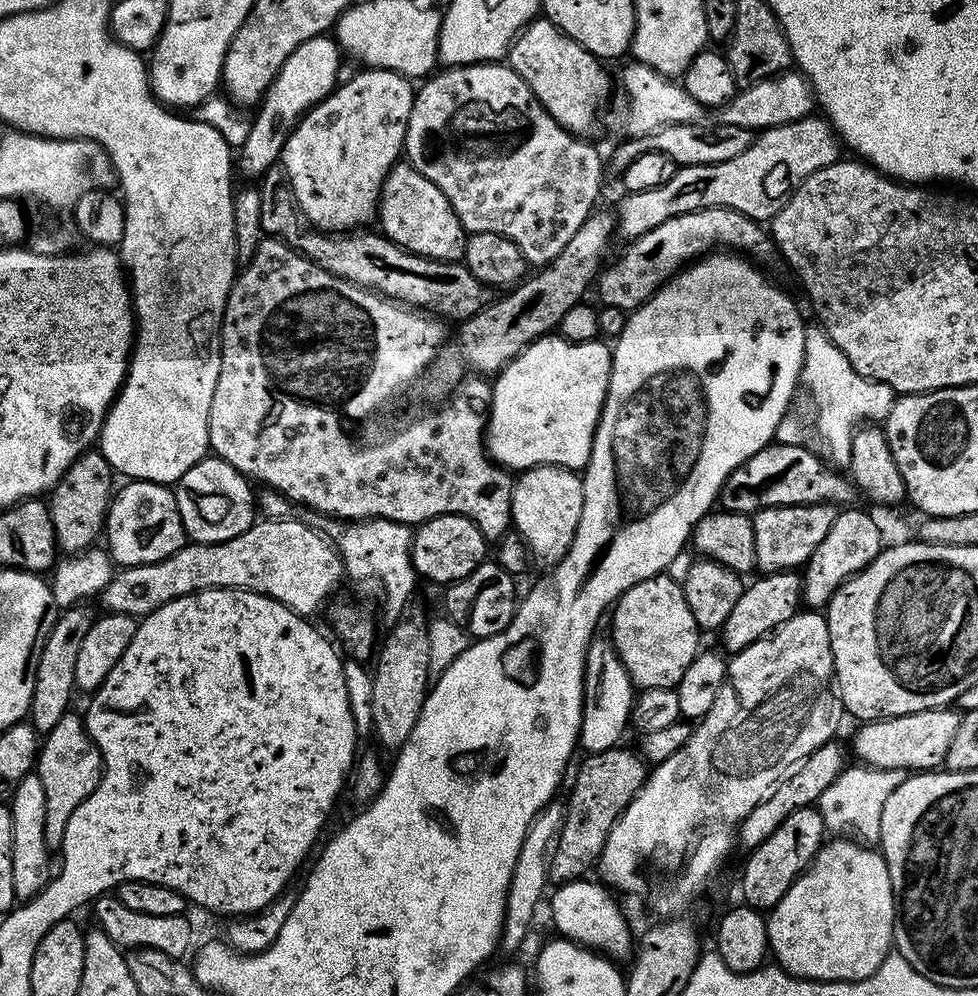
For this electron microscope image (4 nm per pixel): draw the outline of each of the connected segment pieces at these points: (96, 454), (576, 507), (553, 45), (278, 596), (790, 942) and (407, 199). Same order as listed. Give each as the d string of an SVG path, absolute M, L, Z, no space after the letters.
M89 450L80 455L56 483L50 493L50 511L56 546L61 553L77 554L97 543L96 535L105 531L108 506L114 495L112 479L114 473L104 455L98 450Z
M543 464L540 468L529 468L519 473L512 485L512 528L526 545L531 559L544 566L555 566L568 553L578 522L582 518L584 505L584 481L571 468L555 468L553 464Z
M546 18L531 20L508 49L506 63L519 74L536 95L536 101L573 134L588 134L596 124L596 111L608 100L614 80L590 50L570 38Z
M264 518L253 523L252 527L246 529L242 534L238 534L234 538L230 538L226 542L218 542L217 544L198 544L195 542L185 543L183 548L177 550L174 554L170 554L170 558L162 558L162 562L150 562L142 566L134 566L133 568L120 568L119 571L113 575L112 579L108 581L102 591L104 597L104 608L109 612L121 612L127 616L134 616L143 618L149 616L154 610L161 608L166 602L177 600L183 596L189 596L191 592L201 592L203 588L245 588L247 592L257 592L263 596L268 596L271 600L278 601L279 604L284 604L292 612L297 612L299 616L305 618L312 618L312 615L323 606L324 603L329 603L328 595L335 590L340 584L340 579L345 579L346 573L344 570L344 561L341 560L335 548L332 547L327 536L316 531L311 524L305 522L303 519L292 520L293 518Z
M844 838L829 839L821 847L820 851L816 853L815 860L793 882L790 890L786 890L786 894L782 894L782 902L778 902L773 906L766 916L768 946L771 955L773 957L776 955L775 963L784 971L789 972L791 976L799 976L802 980L865 980L867 976L874 974L874 970L878 970L878 966L882 966L882 962L894 948L894 933L898 923L898 900L892 894L892 879L888 873L888 868L884 866L884 857L879 851L873 850L863 843L855 842L856 844L851 844L848 840L840 839Z
M407 162L393 166L380 187L379 224L379 231L399 248L406 248L419 256L429 256L431 260L463 261L466 233L446 194Z

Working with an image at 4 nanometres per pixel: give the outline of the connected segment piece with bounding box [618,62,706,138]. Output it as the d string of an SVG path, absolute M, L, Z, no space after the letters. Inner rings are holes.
M629 62L620 80L618 76L618 84L619 87L620 84L624 87L624 96L628 99L628 121L625 122L624 128L629 137L646 136L649 132L656 132L671 124L695 124L705 119L706 110L701 104L694 102L690 94L686 94L683 83L658 74L650 66Z

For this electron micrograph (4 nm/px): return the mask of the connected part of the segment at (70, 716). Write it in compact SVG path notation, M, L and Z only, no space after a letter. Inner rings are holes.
M69 710L62 718L58 718L58 726L54 726L54 730L50 730L43 737L34 772L42 778L42 786L46 790L46 846L49 850L56 850L64 840L66 822L70 822L70 814L74 814L80 803L95 790L102 775L100 749L88 737L83 719L79 715L75 716L75 711Z

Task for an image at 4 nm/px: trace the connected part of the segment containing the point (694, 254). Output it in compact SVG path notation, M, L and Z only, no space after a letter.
M707 208L666 218L666 222L654 226L654 230L631 241L627 245L628 249L609 268L607 265L599 273L598 288L600 284L601 300L599 303L604 306L635 310L646 303L659 288L663 288L681 268L721 246L728 250L751 254L753 257L764 256L768 251L773 251L774 245L769 233L765 229L763 232L760 228L763 227L757 221L729 208Z

